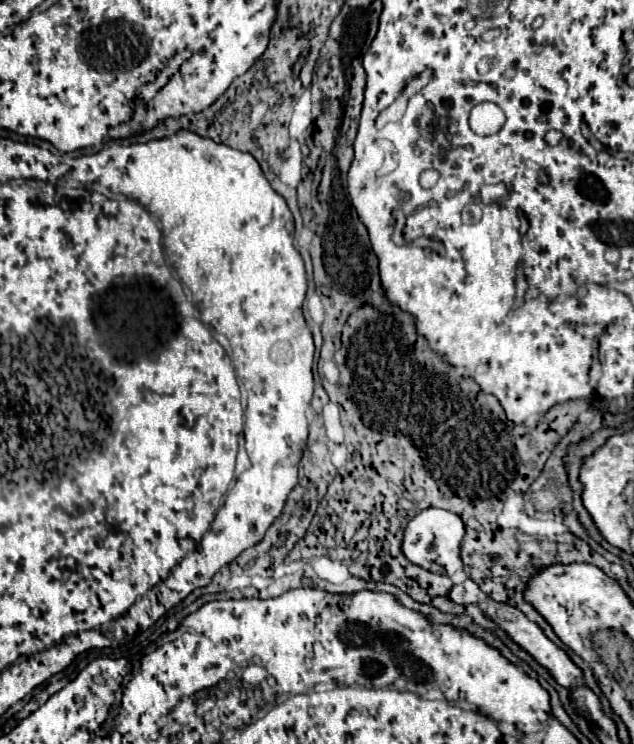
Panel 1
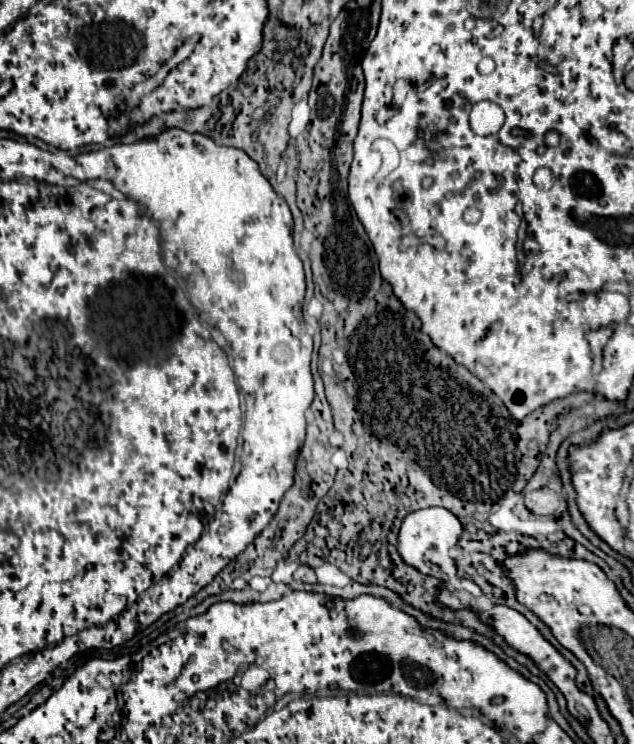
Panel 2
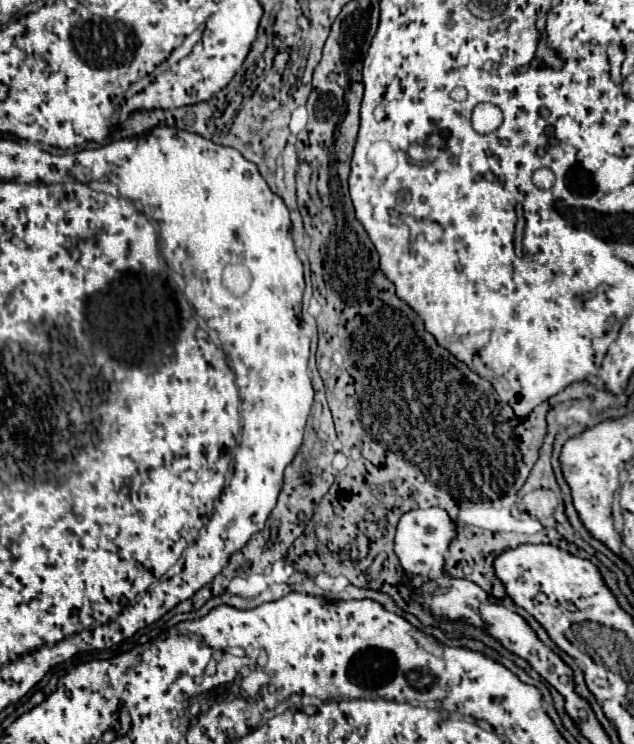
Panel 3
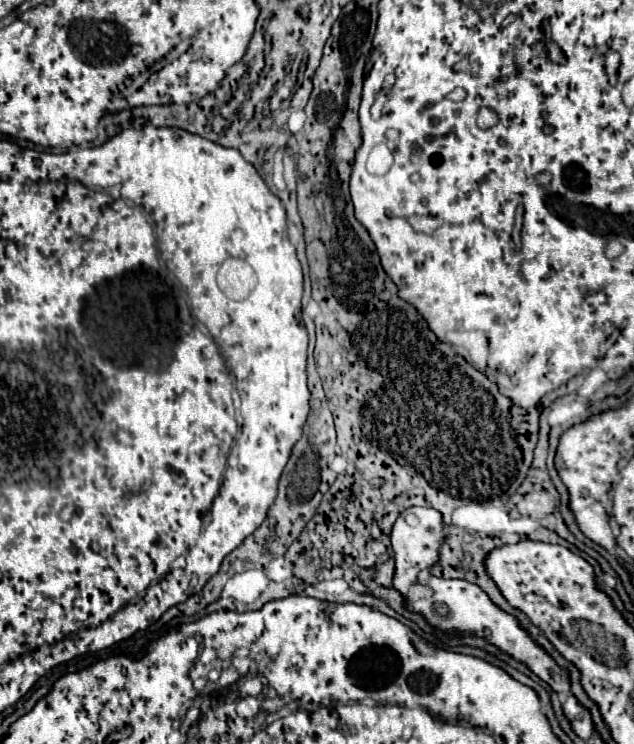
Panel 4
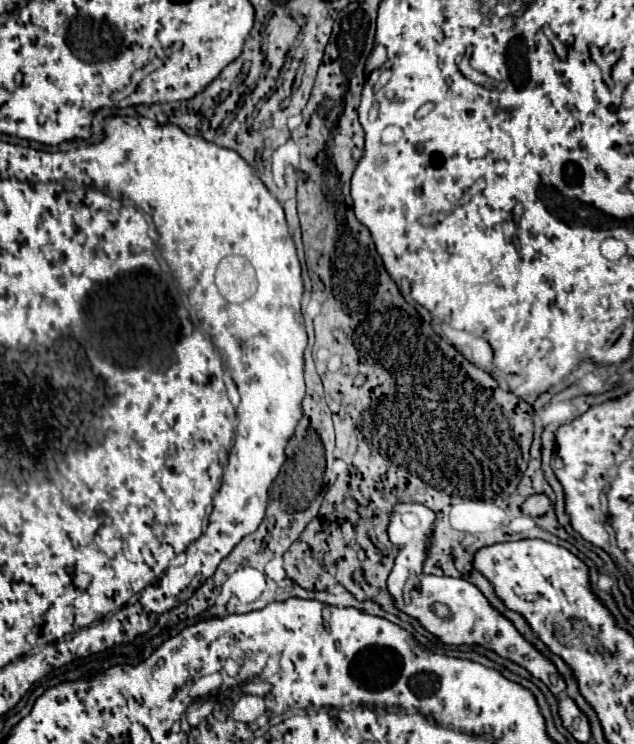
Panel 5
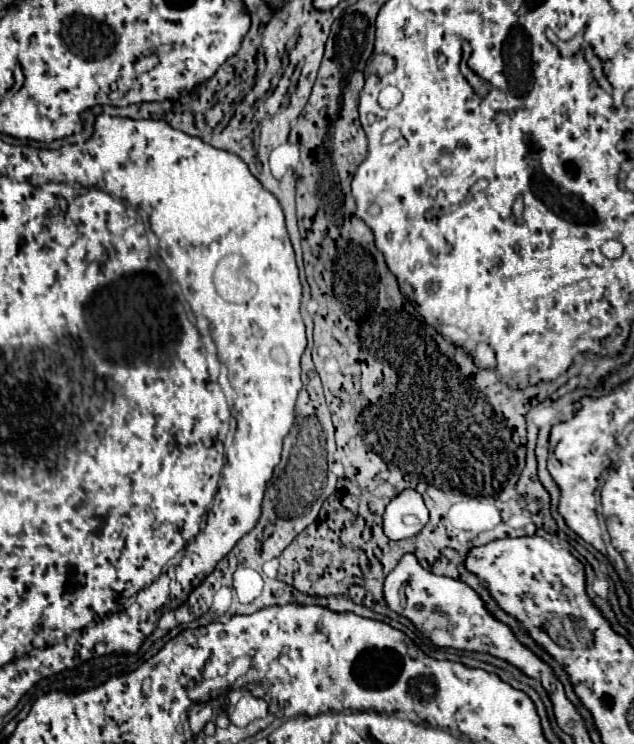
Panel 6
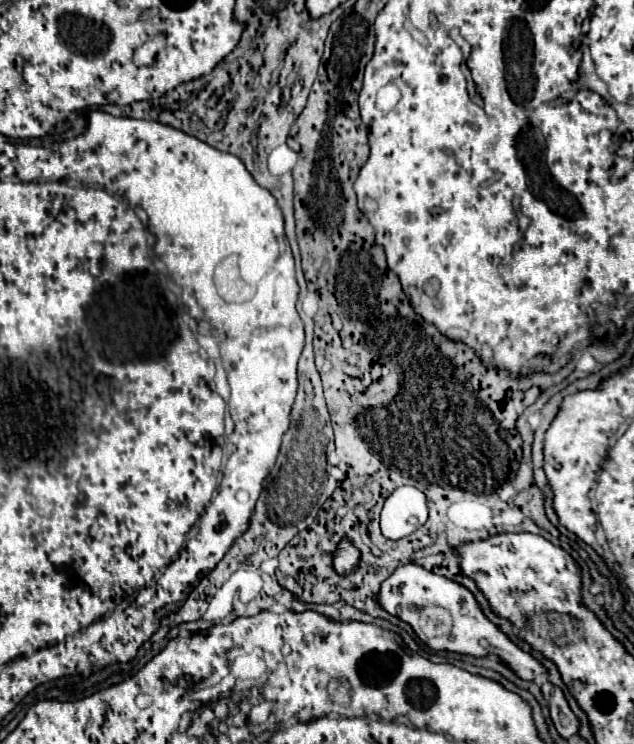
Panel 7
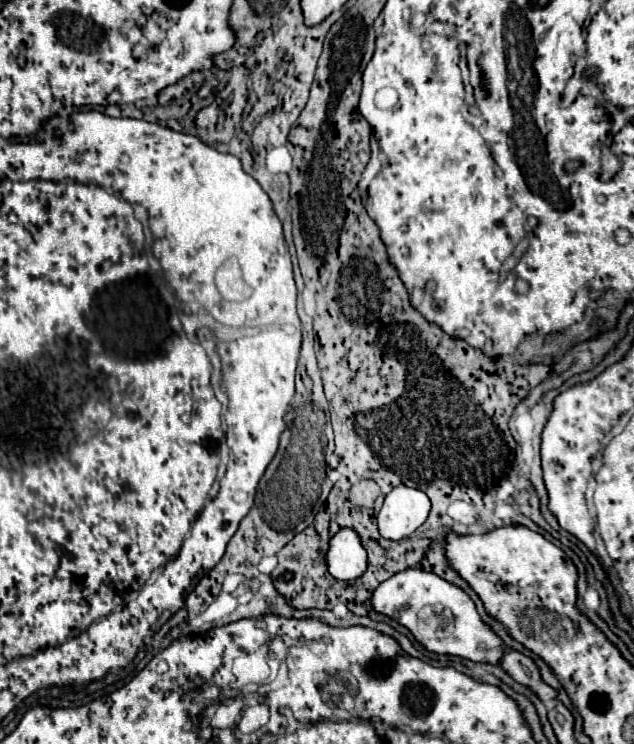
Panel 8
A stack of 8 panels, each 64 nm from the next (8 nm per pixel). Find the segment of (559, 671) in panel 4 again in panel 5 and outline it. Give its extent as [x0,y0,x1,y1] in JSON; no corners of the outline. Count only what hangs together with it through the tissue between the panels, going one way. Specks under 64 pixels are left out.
[388,558,566,696]

